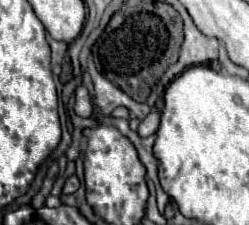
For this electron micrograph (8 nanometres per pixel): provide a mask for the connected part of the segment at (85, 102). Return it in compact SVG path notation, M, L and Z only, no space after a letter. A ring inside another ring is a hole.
M85 84L77 86L77 102L75 102L75 112L77 116L81 118L89 118L93 114L93 108L91 108L91 98L89 98L89 90Z

